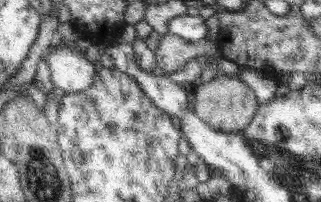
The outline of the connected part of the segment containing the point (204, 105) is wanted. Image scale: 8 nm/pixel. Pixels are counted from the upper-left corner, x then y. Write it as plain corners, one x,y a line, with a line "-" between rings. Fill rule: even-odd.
218,75
209,83
203,83
194,89
194,113
206,124
224,132
240,132
244,130
256,114
258,101
254,93
237,76

